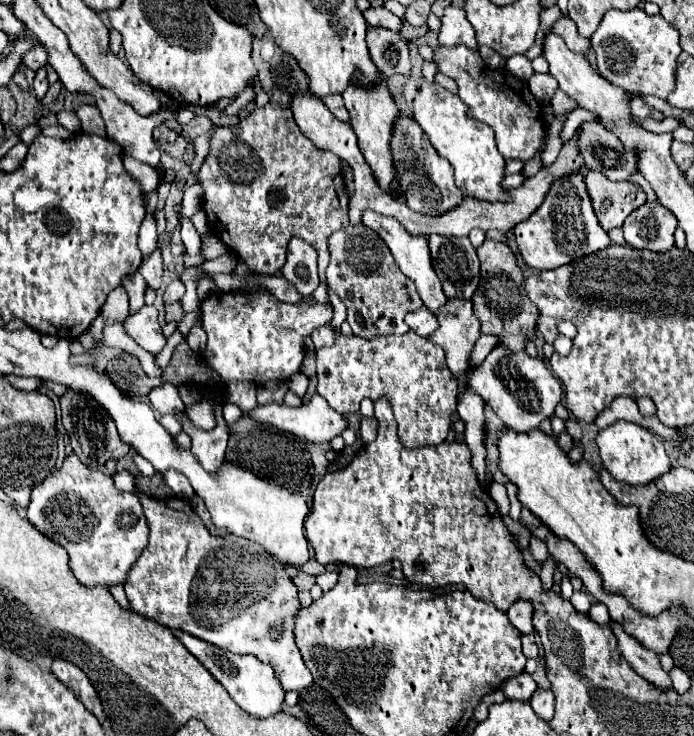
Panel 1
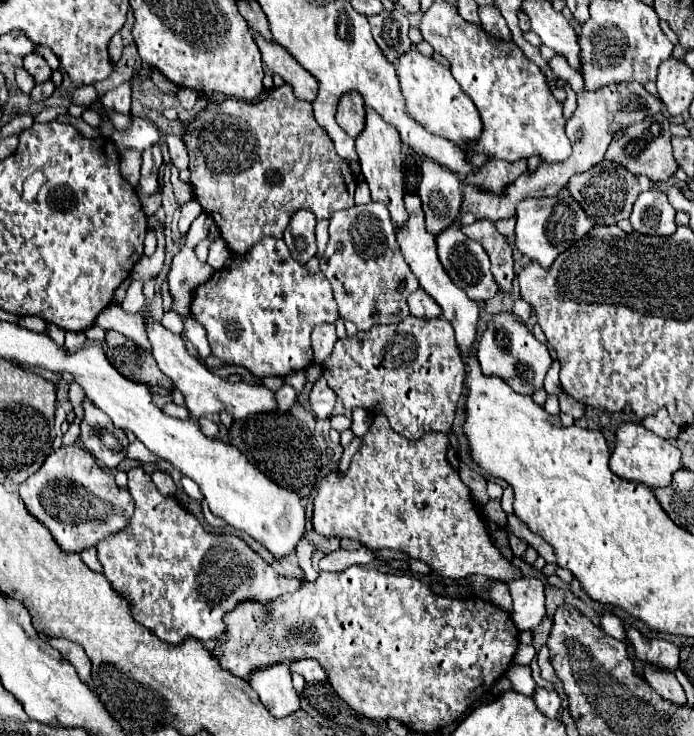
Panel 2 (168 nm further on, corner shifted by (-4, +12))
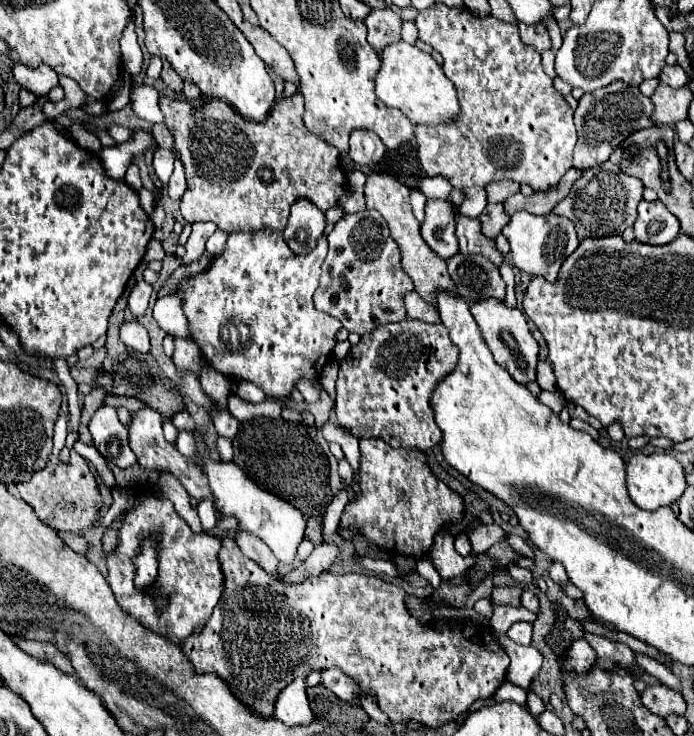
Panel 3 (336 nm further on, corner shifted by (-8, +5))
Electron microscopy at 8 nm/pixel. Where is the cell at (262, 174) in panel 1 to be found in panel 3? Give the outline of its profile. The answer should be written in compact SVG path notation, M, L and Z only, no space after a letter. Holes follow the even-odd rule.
M294 93L274 103L264 121L250 121L220 99L200 109L182 99L162 97L160 109L174 135L176 149L186 169L188 189L180 199L186 221L212 221L224 233L232 231L282 231L296 199L310 199L320 211L336 207L348 191L340 167L340 153L304 127L304 97Z

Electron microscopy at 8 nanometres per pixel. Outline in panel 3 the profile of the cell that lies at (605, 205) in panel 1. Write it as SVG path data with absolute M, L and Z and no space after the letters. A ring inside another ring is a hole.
M606 161L594 169L582 173L582 177L572 185L568 197L564 197L556 207L556 215L568 217L582 239L586 237L606 237L606 235L622 235L626 227L632 227L636 219L636 207L642 201L644 185L640 179L626 175L620 167Z

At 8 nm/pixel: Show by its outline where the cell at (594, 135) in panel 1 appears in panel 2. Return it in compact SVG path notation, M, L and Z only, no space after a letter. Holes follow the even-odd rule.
M656 114L656 116L648 116L638 124L628 126L626 130L616 132L616 138L612 140L612 144L608 146L606 158L616 162L616 164L624 164L632 174L644 174L650 178L650 182L666 182L670 178L676 176L678 164L672 156L672 146L670 146L670 122L664 114Z

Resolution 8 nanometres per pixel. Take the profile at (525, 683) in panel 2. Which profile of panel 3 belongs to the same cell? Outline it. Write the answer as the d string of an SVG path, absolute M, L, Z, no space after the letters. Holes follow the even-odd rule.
M528 691L526 707L528 707L528 711L530 711L534 717L538 717L538 715L544 711L544 703L542 703L542 699L540 699L534 691Z

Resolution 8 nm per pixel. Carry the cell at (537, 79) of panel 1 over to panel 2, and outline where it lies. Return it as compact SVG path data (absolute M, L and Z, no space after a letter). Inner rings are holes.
M555 55L554 58L549 61L549 64L555 75L567 81L576 93L585 90L582 77L570 66L563 56Z

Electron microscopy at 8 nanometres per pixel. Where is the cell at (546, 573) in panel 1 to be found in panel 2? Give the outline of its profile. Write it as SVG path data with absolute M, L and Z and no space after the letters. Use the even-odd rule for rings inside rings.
M516 578L506 582L514 600L514 614L512 620L516 628L532 630L540 624L546 614L544 608L544 584L536 578Z

